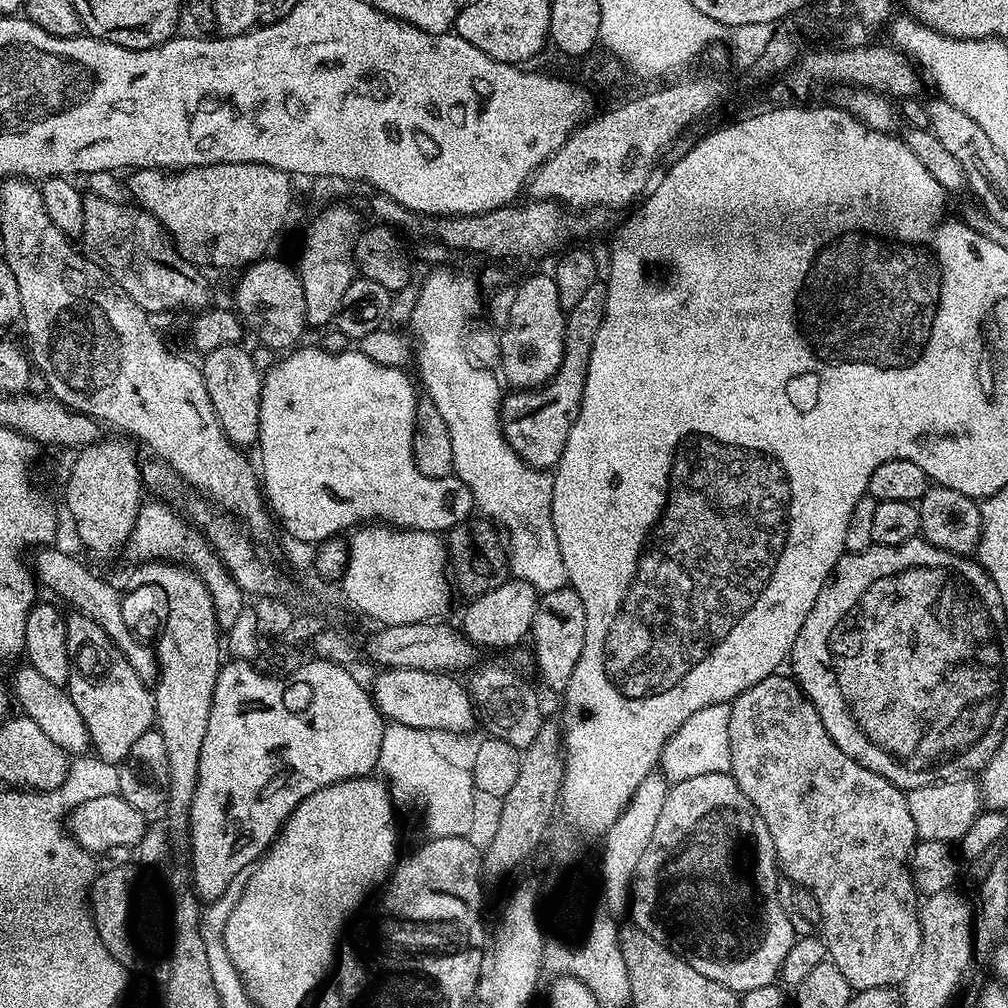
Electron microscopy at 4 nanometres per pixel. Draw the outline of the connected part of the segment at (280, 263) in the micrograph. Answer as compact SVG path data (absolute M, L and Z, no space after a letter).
M261 258L239 273L234 311L245 325L250 326L251 331L252 328L256 331L257 338L266 347L288 350L297 343L295 340L303 334L308 324L306 298L302 298L302 282L295 267L289 261L287 264L284 260L268 259Z

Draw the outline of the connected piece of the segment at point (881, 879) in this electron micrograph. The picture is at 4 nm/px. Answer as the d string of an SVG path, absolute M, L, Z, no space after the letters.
M773 674L762 678L750 690L746 690L742 695L737 696L730 704L730 775L738 782L740 793L758 810L766 829L767 839L770 841L770 848L778 861L778 868L793 880L793 885L811 889L814 898L817 899L818 908L821 911L818 928L824 931L824 944L828 947L827 959L832 961L838 970L842 970L842 978L853 990L870 990L872 987L886 987L895 989L901 985L906 978L906 972L910 969L910 962L918 951L919 944L919 914L918 909L918 889L916 883L912 881L910 871L910 857L912 849L918 843L914 818L910 814L907 795L901 789L892 785L891 780L882 778L874 770L854 762L842 751L830 738L826 732L826 726L822 726L822 718L818 714L816 707L811 704L800 690L800 685L796 683L791 675Z

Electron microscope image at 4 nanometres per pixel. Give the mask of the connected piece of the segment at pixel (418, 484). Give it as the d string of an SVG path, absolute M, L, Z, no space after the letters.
M300 348L289 351L285 360L280 360L269 372L265 371L260 386L260 464L258 460L258 475L262 481L262 495L270 509L271 515L280 519L280 524L287 535L298 538L305 545L315 545L335 537L337 534L347 533L357 526L367 525L369 522L387 522L396 528L412 528L415 532L447 533L448 529L457 524L465 523L473 515L474 505L470 490L455 476L448 475L444 479L424 477L419 473L418 466L413 460L412 434L405 430L415 418L417 389L412 389L408 381L407 371L379 365L372 361L361 350L355 352L340 352L335 356L324 348Z

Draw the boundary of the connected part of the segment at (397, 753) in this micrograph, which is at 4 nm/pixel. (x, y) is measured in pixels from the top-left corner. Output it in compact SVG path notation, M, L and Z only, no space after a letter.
M387 723L379 747L377 769L397 801L410 799L418 807L426 808L422 820L431 837L464 838L475 848L486 849L498 830L503 797L483 796L474 786L471 769L449 763L438 752L433 740L433 735L421 728Z

